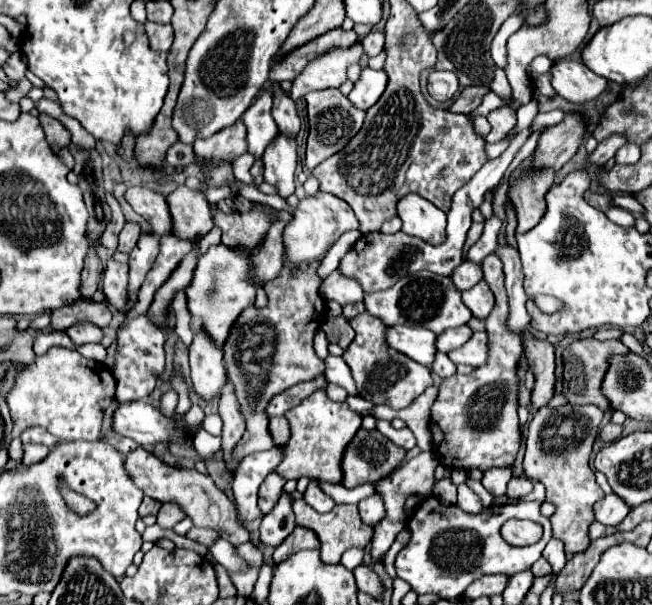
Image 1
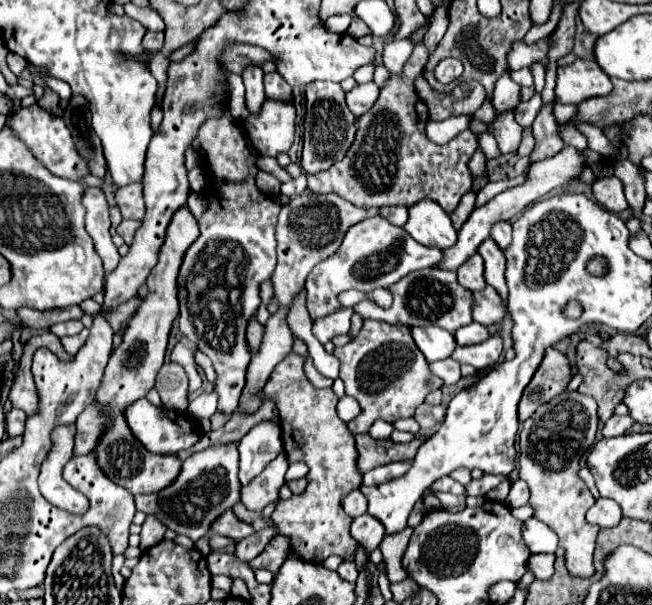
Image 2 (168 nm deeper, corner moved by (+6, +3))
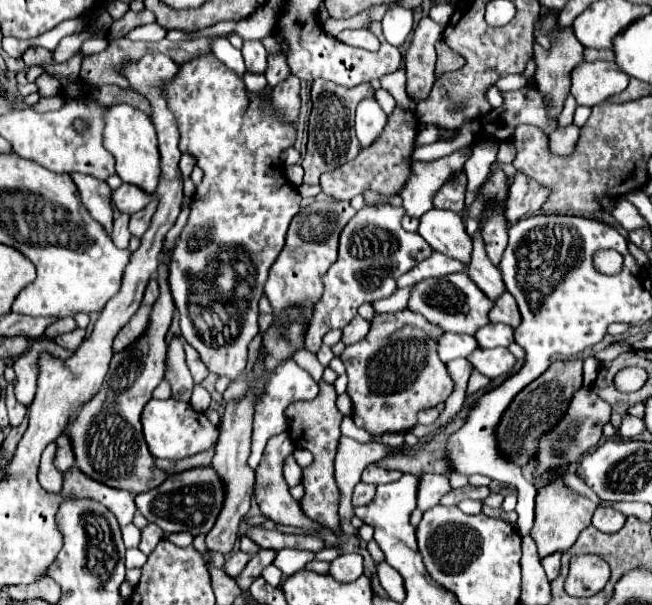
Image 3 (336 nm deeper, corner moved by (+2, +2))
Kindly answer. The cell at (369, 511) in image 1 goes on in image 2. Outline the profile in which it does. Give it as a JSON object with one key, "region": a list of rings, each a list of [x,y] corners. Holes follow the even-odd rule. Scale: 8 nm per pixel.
{"region":[[[353,490],[351,494],[347,494],[343,498],[343,508],[345,508],[345,512],[351,518],[357,518],[357,516],[367,512],[367,500],[365,500],[365,496],[359,490]]]}

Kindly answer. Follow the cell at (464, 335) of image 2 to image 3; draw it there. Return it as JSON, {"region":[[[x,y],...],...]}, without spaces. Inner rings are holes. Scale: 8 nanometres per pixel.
{"region":[[[489,323],[485,325],[485,329],[479,329],[475,339],[479,343],[479,347],[509,347],[515,339],[513,339],[515,329],[505,325],[505,323]]]}

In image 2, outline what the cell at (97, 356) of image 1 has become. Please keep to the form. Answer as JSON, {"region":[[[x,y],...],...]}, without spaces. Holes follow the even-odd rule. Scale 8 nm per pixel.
{"region":[[[85,328],[85,330],[81,330],[77,336],[69,336],[69,338],[61,338],[61,344],[63,344],[63,348],[71,354],[71,356],[75,356],[77,352],[79,352],[79,348],[85,344],[85,340],[87,340],[87,336],[89,336],[89,330]]]}

